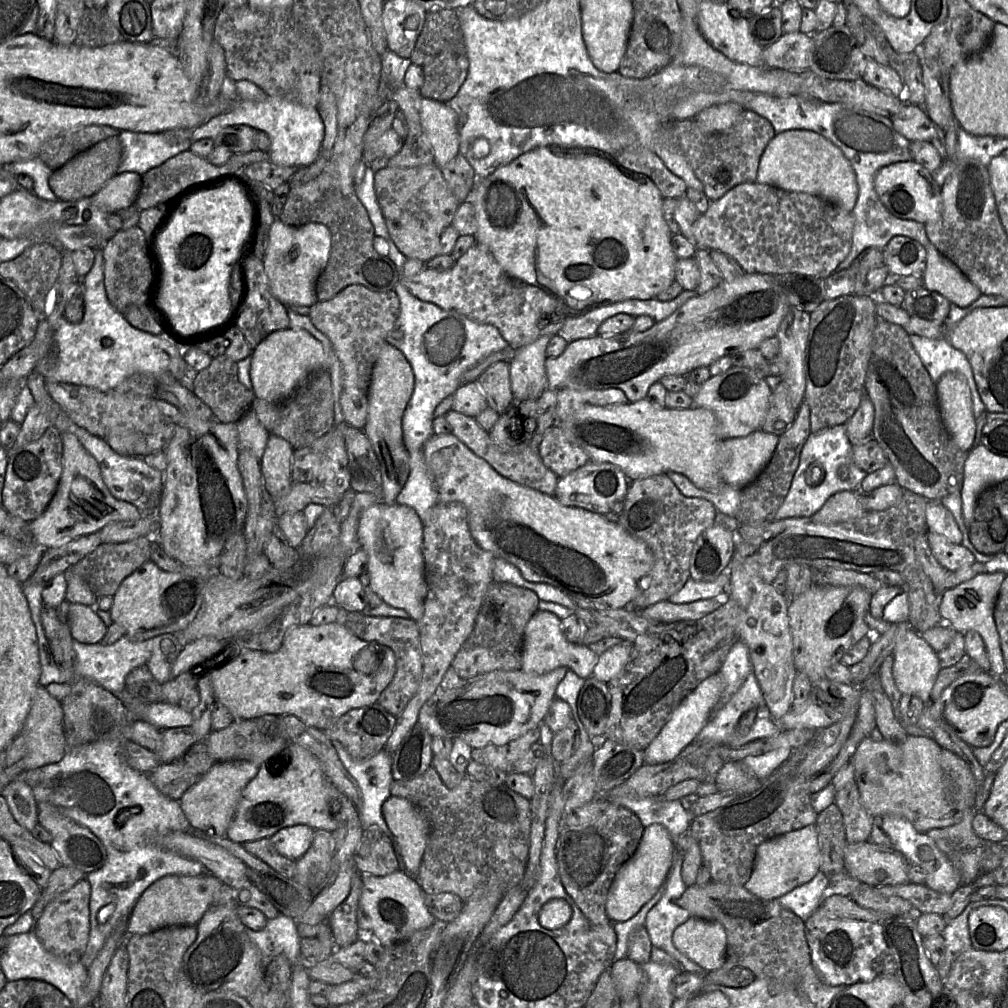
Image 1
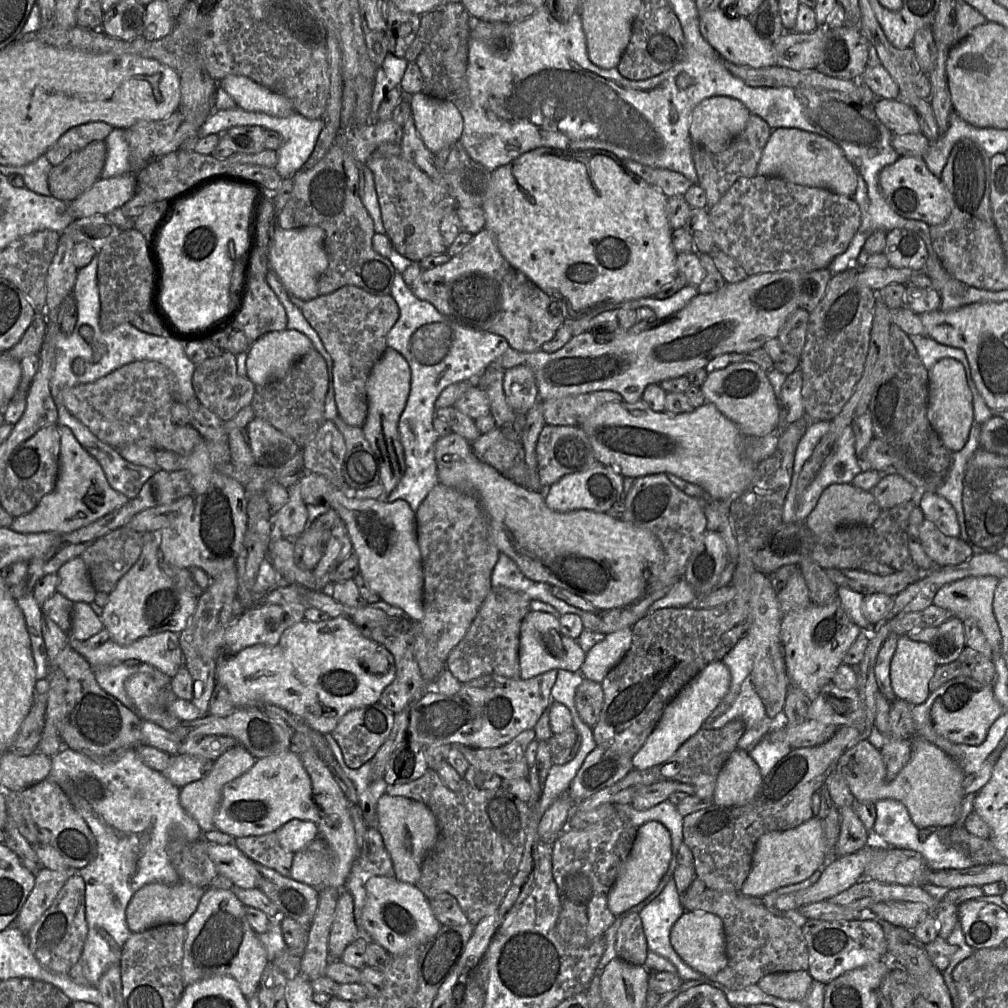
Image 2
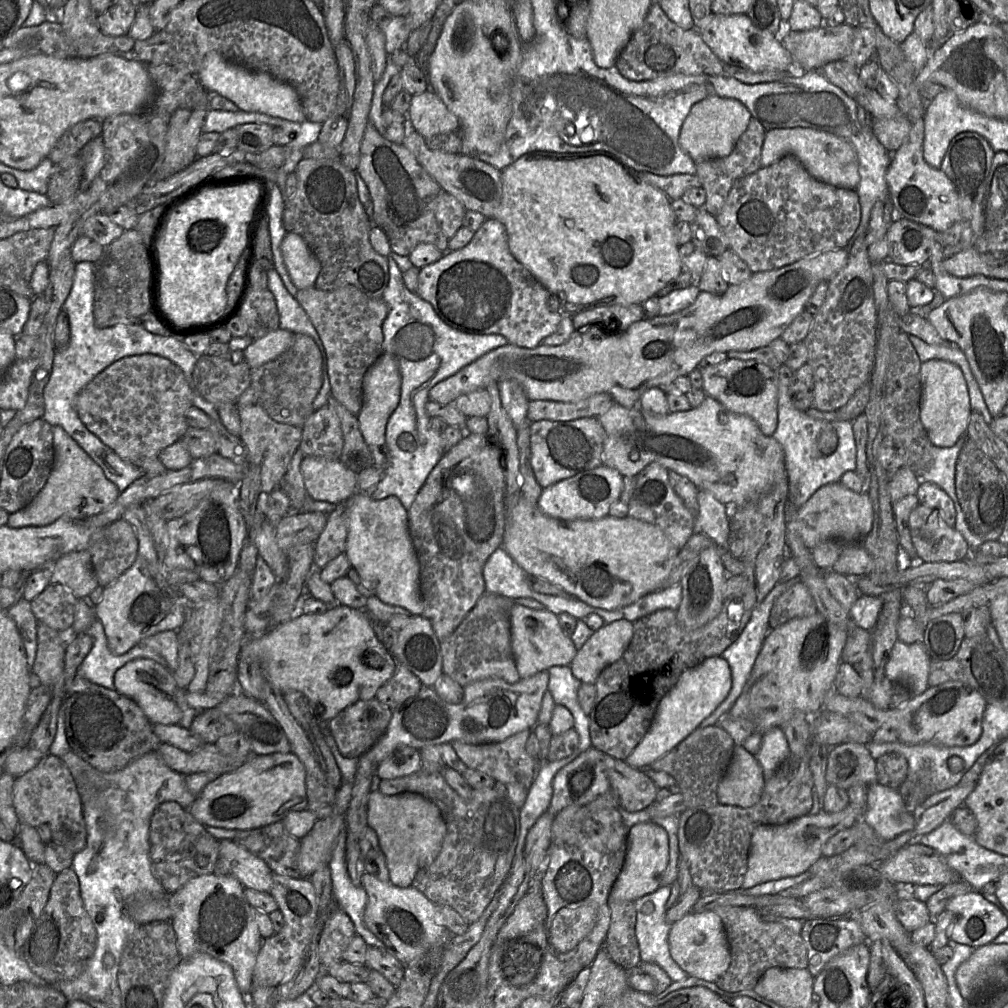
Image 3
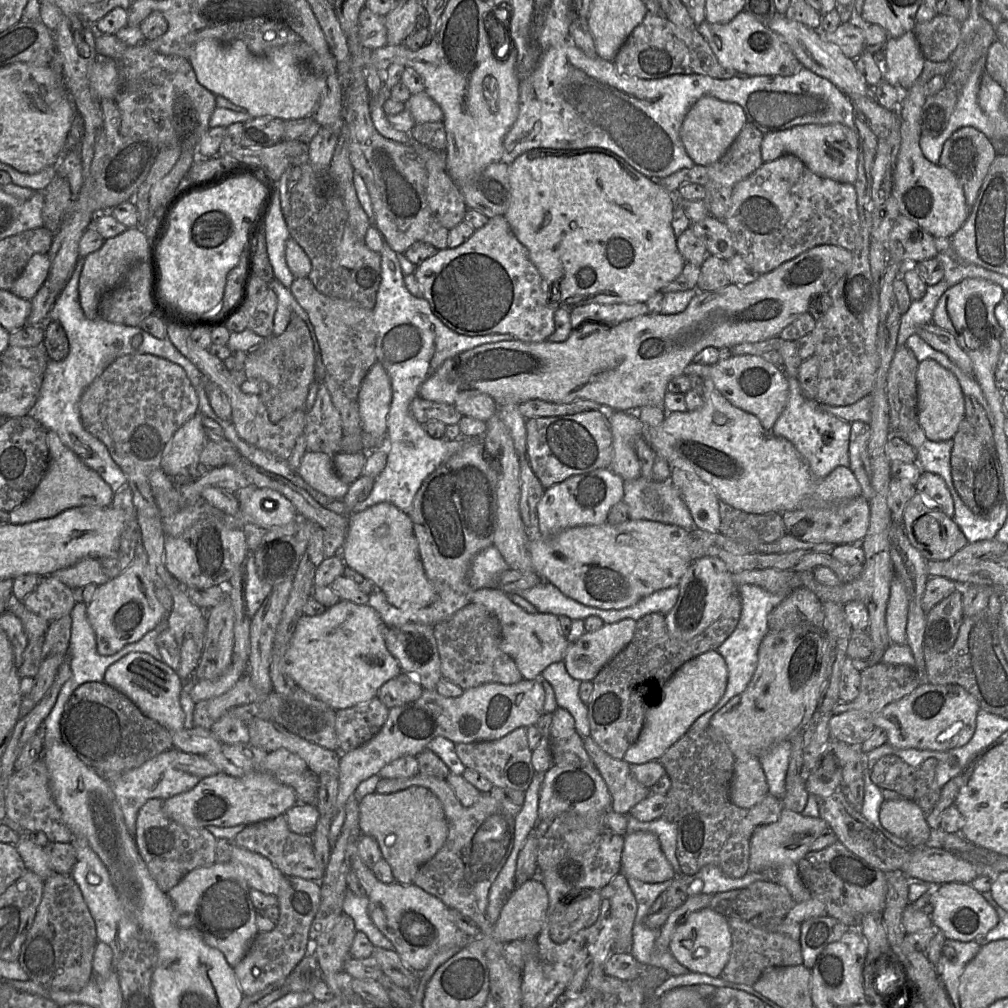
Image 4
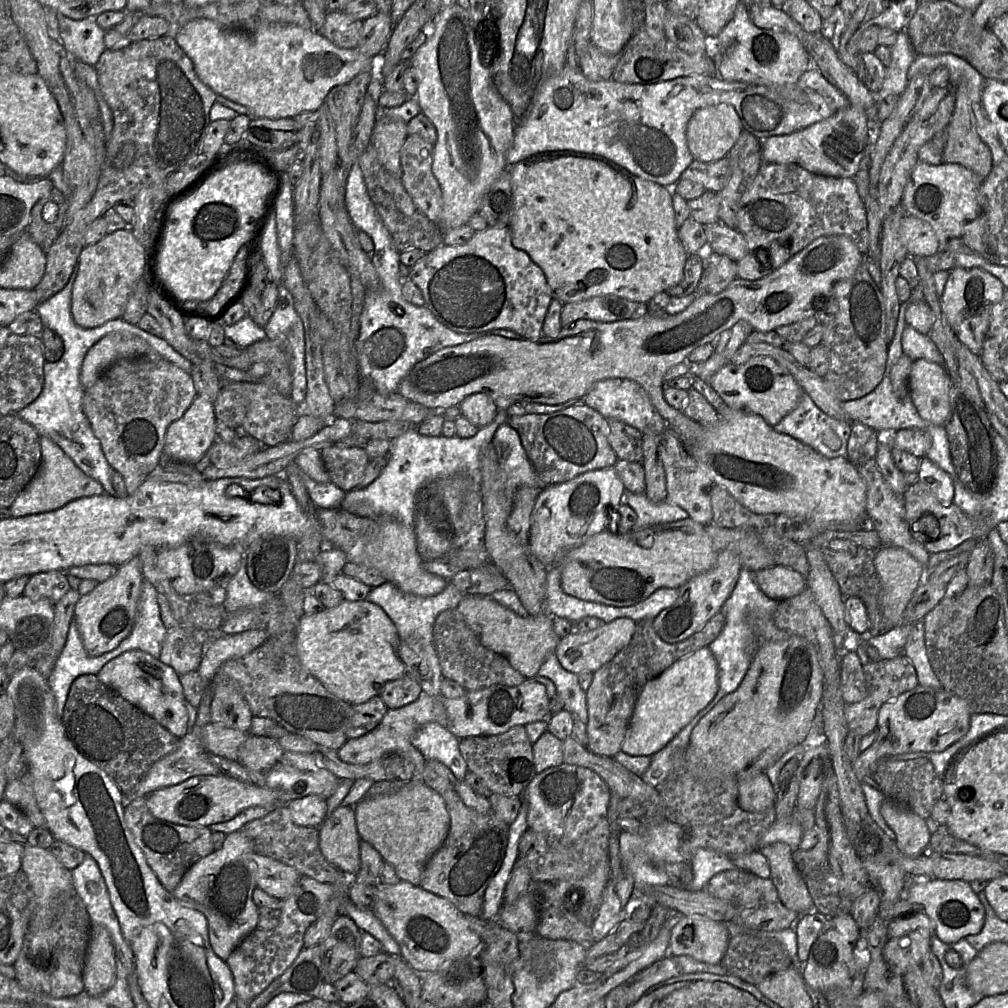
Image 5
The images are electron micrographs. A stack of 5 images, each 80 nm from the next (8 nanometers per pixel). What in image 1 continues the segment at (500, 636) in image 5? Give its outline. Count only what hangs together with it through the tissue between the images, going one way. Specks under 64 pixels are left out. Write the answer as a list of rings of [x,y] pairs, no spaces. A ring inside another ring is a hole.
[[[548,611],[536,612],[528,621],[522,648],[521,670],[526,673],[544,674],[560,666],[567,667],[579,677],[592,677],[593,669],[597,664],[598,655],[582,643],[569,642],[562,633],[561,620]]]

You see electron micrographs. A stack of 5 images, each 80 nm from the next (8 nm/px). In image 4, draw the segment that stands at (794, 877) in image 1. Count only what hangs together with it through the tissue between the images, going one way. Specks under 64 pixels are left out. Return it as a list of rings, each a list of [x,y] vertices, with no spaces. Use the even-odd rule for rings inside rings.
[[[783,809],[776,822],[759,826],[754,830],[750,840],[749,872],[759,873],[767,869],[776,869],[782,864],[798,864],[811,851],[813,842],[828,830],[828,824],[819,816],[804,816]]]

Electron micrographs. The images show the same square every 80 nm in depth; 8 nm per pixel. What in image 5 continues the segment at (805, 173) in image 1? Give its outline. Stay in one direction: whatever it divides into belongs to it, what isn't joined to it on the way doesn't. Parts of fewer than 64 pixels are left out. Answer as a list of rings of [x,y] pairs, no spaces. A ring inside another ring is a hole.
[[[850,104],[831,117],[786,135],[762,140],[764,163],[794,163],[823,176],[854,178],[870,142],[869,120],[864,111]]]

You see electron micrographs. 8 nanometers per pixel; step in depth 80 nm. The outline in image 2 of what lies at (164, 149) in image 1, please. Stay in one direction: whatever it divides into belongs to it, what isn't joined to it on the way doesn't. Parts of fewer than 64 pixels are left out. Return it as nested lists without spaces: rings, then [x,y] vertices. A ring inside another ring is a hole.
[[[114,128],[104,139],[107,155],[101,172],[101,179],[108,179],[131,171],[129,146],[125,139],[125,129]]]

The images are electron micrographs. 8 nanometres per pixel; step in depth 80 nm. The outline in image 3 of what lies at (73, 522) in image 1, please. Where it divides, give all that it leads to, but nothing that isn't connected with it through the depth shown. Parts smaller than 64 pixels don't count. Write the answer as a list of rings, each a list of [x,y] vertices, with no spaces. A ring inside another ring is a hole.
[[[53,426],[53,445],[54,465],[46,484],[26,507],[9,514],[9,527],[46,526],[59,518],[85,521],[107,510],[118,499],[117,487],[61,426]]]

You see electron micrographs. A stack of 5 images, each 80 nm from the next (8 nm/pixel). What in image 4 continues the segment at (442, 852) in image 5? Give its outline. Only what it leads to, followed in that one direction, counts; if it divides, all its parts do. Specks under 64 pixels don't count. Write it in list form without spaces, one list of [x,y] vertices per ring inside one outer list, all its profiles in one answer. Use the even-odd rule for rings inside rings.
[[[422,773],[407,778],[380,778],[376,792],[390,794],[411,786],[423,786],[432,791],[440,800],[448,823],[445,844],[418,869],[413,884],[474,920],[485,939],[497,941],[493,938],[494,923],[488,919],[486,911],[490,888],[513,849],[515,816],[490,793],[481,793],[475,804],[465,807],[446,780]]]

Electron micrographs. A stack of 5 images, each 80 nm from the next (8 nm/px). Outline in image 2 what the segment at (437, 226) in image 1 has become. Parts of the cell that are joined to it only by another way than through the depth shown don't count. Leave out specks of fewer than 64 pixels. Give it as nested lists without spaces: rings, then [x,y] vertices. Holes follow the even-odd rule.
[[[372,154],[364,165],[373,172],[381,218],[392,247],[413,262],[445,253],[448,248],[440,232],[440,223],[458,207],[450,191],[401,155]]]

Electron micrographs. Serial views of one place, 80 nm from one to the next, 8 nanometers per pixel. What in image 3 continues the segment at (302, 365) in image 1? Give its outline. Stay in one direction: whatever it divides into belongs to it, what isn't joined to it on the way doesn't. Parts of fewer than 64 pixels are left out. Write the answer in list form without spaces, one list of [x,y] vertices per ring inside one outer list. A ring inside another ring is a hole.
[[[288,330],[271,331],[262,338],[256,339],[244,350],[244,359],[251,369],[258,368],[288,350],[294,338],[295,334]]]

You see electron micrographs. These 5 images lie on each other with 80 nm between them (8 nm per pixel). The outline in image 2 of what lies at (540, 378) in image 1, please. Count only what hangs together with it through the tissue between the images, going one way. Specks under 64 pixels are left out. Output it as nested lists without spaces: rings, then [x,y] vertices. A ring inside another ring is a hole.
[[[525,365],[505,370],[503,390],[507,403],[516,414],[526,415],[539,400],[535,375]]]

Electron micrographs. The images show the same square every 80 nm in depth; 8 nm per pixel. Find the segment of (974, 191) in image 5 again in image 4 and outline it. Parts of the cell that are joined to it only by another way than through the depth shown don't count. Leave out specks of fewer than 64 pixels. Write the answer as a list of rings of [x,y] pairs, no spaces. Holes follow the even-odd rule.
[[[915,81],[899,102],[901,143],[893,169],[893,194],[900,215],[915,222],[936,238],[951,238],[966,222],[970,209],[956,176],[940,164],[928,161],[920,149],[921,112],[927,97],[925,81]]]

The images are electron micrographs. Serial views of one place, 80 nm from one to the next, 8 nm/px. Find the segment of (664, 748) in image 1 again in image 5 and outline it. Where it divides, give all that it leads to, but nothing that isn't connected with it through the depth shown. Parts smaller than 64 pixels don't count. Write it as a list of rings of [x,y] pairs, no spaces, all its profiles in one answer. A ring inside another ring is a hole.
[[[708,647],[676,661],[659,676],[649,680],[640,690],[633,715],[622,744],[622,751],[631,756],[649,756],[664,748],[694,717],[714,699],[719,688],[718,662]]]

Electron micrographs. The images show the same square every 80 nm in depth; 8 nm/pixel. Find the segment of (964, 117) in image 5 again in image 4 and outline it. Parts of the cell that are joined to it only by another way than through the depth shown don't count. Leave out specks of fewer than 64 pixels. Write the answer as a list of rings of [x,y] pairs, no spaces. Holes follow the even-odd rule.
[[[963,127],[955,131],[945,142],[939,164],[950,170],[958,179],[971,209],[988,174],[997,153],[990,140],[973,127]]]

